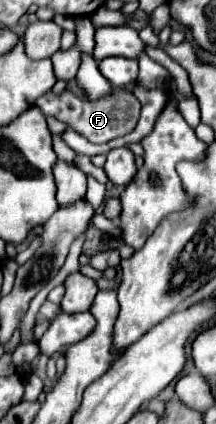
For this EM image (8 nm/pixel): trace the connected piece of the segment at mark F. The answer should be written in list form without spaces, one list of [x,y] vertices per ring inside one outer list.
[[[112,88],[110,94],[98,98],[98,100],[88,100],[88,98],[80,98],[70,90],[64,90],[62,94],[56,92],[46,92],[44,96],[40,96],[36,100],[36,106],[46,114],[46,116],[54,116],[60,122],[68,124],[74,132],[78,132],[80,136],[84,136],[88,142],[92,144],[106,144],[118,136],[130,134],[138,122],[140,116],[140,102],[138,98],[126,90],[126,88]]]

